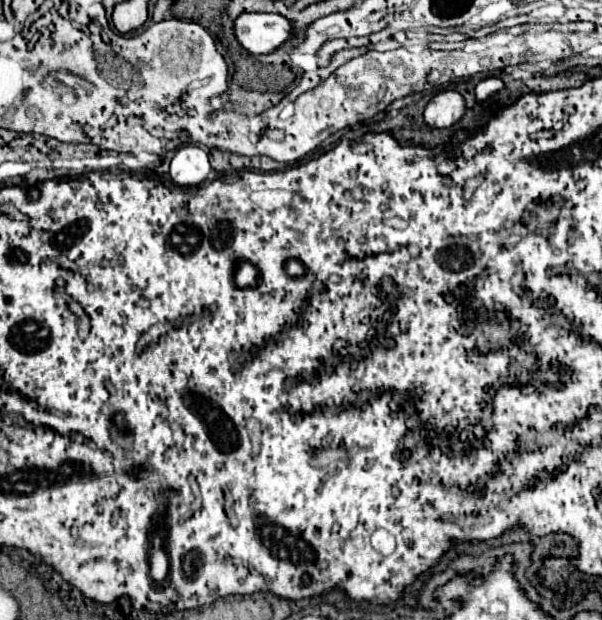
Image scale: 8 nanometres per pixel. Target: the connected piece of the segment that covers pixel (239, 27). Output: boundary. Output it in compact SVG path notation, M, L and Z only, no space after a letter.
M242 13L234 21L236 39L254 55L268 55L294 37L294 25L278 13Z

